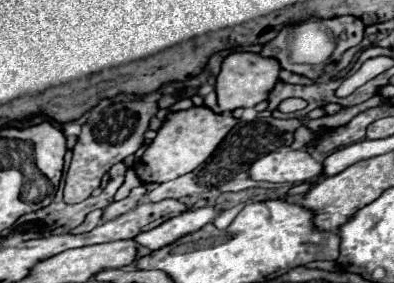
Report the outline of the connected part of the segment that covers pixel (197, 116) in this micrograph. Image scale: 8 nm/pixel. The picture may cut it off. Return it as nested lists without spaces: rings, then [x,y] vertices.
[[[190,108],[182,112],[168,114],[166,122],[158,130],[156,138],[152,140],[150,148],[144,152],[142,160],[136,164],[136,174],[142,182],[168,182],[174,178],[180,178],[200,164],[204,164],[210,154],[218,148],[218,144],[224,140],[224,136],[234,128],[238,120],[232,114],[214,114],[210,108]]]

